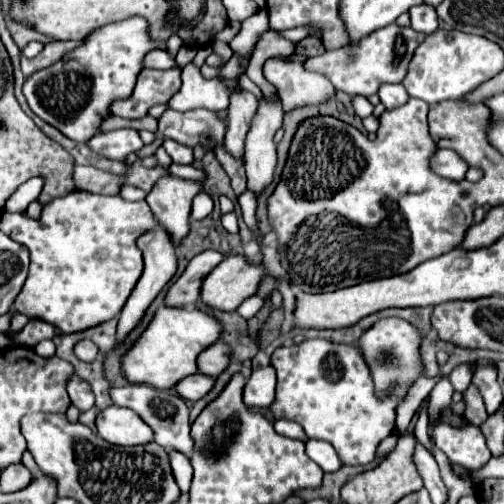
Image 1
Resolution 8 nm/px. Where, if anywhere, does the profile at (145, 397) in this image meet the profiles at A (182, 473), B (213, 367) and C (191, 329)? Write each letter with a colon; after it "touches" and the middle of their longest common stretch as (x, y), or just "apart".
A: touches (180, 452)
B: apart
C: touches (151, 386)

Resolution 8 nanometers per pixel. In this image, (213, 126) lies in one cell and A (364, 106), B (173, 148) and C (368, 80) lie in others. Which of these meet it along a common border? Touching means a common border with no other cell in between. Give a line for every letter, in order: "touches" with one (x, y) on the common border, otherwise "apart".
A: apart
B: touches (179, 142)
C: apart

